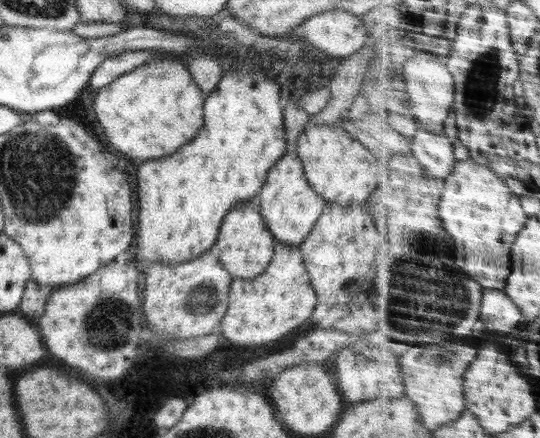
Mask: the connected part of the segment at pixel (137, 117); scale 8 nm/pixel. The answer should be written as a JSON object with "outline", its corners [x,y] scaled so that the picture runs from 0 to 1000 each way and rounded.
{"outline":[[[289,135],[252,153],[252,164],[244,160],[237,169],[222,171],[211,187],[181,205],[178,228],[174,228],[174,256],[193,292],[193,306],[204,315],[204,329],[211,338],[219,338],[222,347],[230,347],[244,361],[278,365],[278,361],[300,361],[300,356],[322,352],[337,329],[344,329],[348,320],[356,320],[367,306],[378,285],[380,221],[339,139]]]}

